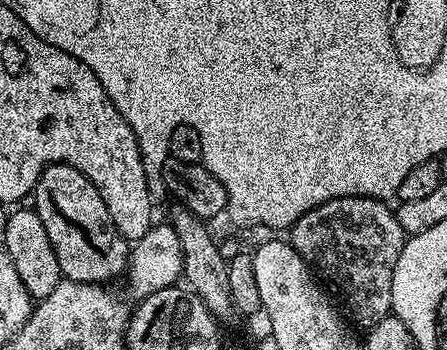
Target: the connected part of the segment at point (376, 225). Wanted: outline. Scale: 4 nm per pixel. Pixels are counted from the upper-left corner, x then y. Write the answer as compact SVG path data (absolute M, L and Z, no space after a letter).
M333 198L304 212L288 231L290 245L300 252L307 266L317 271L323 279L326 277L338 289L339 296L350 309L349 317L354 317L363 328L375 326L380 324L380 320L391 317L392 272L396 272L396 260L400 260L400 252L408 237L397 213L386 206L389 205L381 198Z

